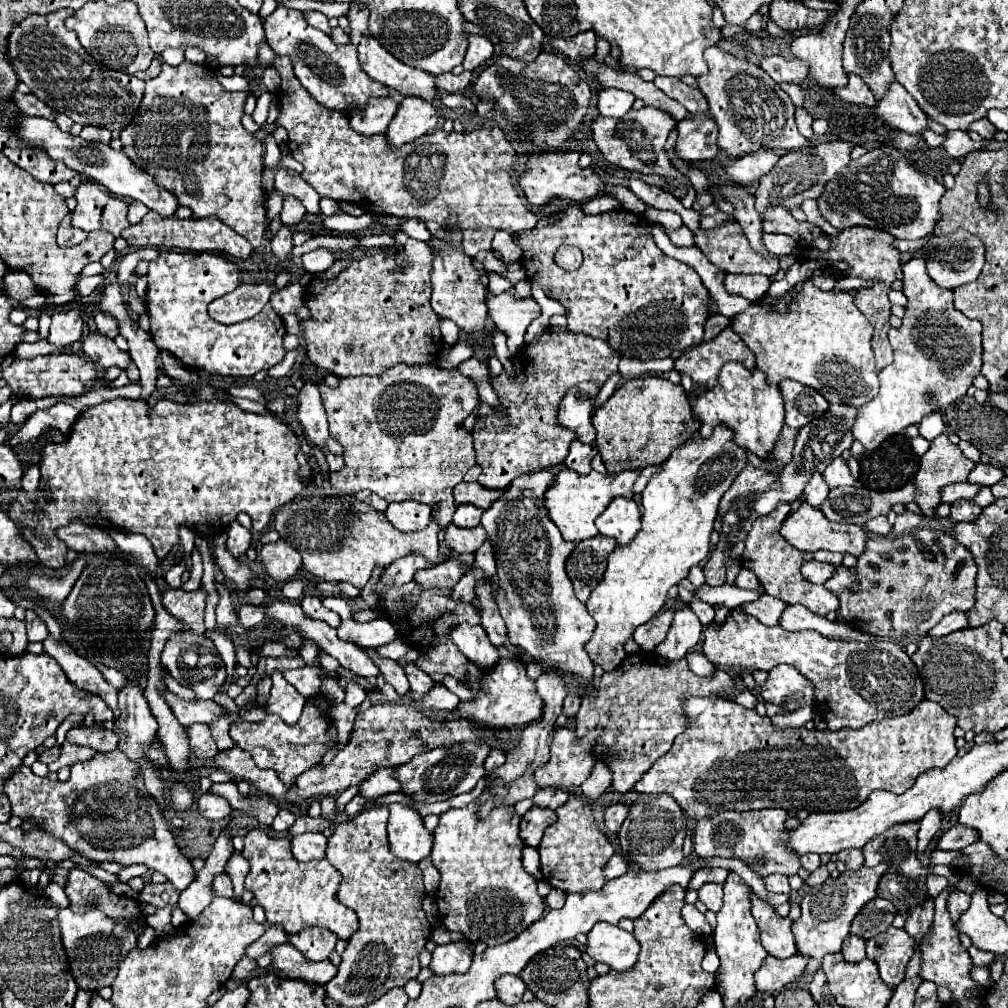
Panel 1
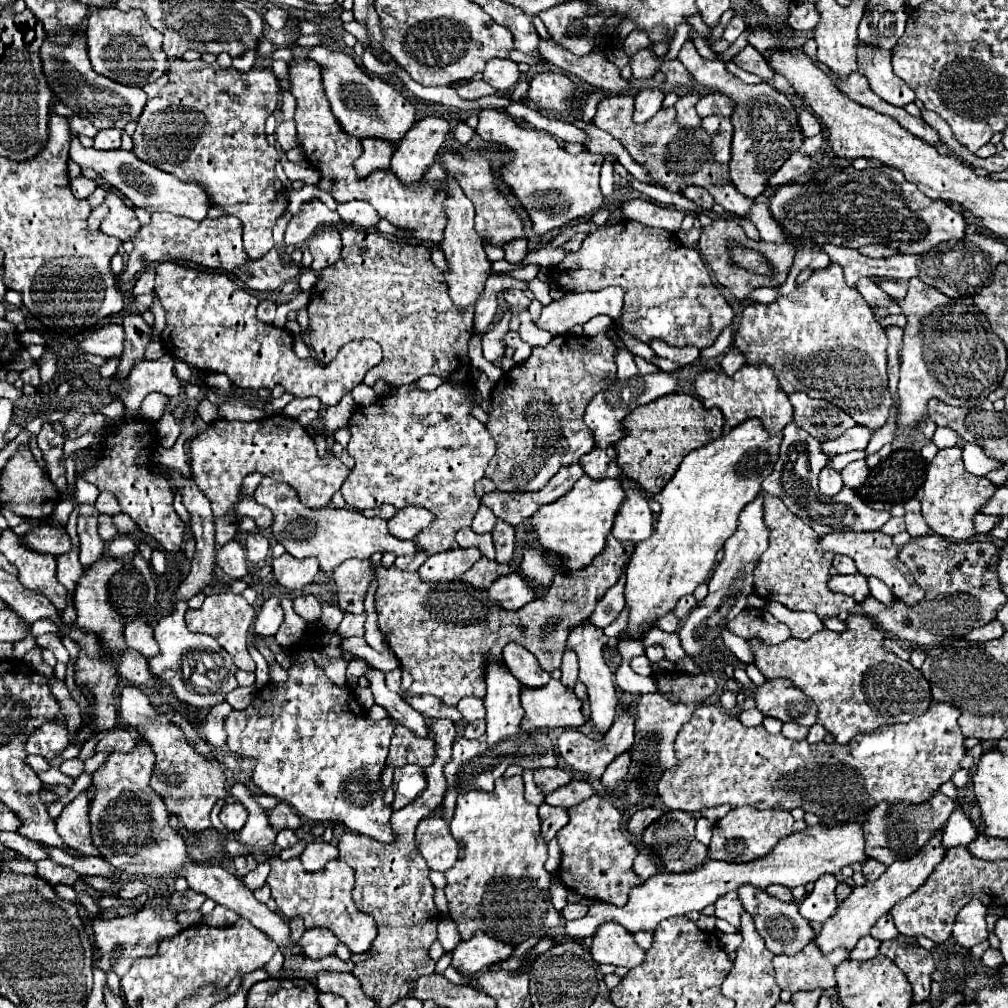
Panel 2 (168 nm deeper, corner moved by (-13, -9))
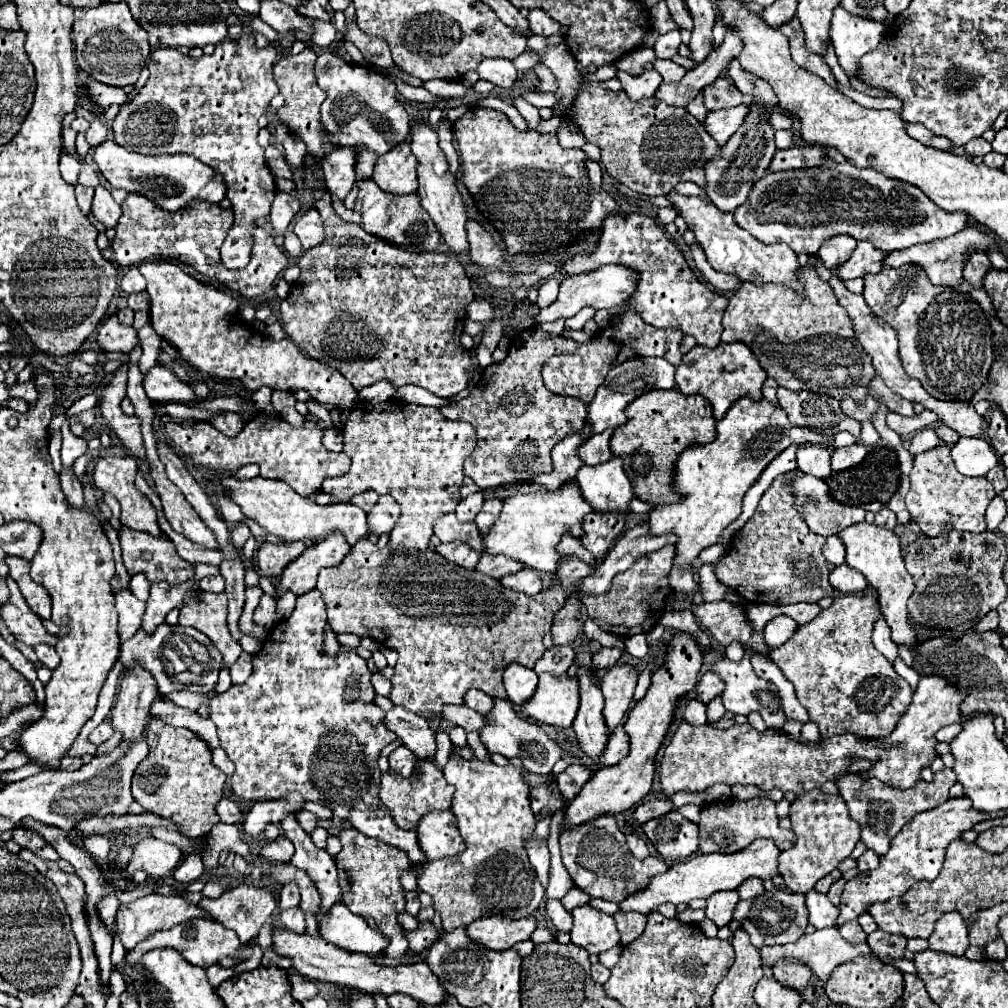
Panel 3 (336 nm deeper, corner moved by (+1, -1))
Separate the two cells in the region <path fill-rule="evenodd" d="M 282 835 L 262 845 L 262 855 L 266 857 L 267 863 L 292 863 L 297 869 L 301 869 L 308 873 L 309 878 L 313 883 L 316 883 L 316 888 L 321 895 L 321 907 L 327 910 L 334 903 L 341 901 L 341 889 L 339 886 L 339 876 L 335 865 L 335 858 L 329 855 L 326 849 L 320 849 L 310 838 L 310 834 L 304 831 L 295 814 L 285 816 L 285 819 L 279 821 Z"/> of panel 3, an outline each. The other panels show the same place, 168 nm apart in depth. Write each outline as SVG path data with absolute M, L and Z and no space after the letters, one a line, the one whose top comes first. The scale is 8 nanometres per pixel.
M295 814L285 816L279 821L279 828L283 836L290 839L295 848L294 857L290 863L308 873L321 895L321 907L327 910L334 903L341 901L339 876L335 865L335 858L329 855L326 849L320 849L304 831Z
M279 836L265 845L262 845L262 855L266 857L267 863L289 863L294 857L295 848L286 836Z

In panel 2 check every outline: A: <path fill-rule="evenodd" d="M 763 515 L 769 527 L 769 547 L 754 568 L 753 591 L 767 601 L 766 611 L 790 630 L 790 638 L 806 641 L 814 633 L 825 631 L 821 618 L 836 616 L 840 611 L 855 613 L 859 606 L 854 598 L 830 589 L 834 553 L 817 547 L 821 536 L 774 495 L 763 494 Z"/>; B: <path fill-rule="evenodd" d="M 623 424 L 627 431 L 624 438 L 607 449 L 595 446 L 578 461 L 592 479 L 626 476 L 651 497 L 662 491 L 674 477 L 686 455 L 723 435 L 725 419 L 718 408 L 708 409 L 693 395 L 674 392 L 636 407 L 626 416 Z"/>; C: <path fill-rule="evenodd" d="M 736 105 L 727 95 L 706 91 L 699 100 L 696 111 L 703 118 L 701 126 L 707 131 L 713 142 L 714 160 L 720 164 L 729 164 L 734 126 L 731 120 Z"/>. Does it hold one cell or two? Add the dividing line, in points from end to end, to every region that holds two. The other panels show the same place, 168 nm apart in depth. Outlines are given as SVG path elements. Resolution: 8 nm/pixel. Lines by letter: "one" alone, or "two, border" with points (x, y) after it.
A: two, border (767, 602), (773, 600), (792, 610), (811, 611), (820, 618)
B: two, border (613, 446), (616, 462), (621, 468), (623, 475)
C: two, border (730, 117), (710, 114), (703, 118)

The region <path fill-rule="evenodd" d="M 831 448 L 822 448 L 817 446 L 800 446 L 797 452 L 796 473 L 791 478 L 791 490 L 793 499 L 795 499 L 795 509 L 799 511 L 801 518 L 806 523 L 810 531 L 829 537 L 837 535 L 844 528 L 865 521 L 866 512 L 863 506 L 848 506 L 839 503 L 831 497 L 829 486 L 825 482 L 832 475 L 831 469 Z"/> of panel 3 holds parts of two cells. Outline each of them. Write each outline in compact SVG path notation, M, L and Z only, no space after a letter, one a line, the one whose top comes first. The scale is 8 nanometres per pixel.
M800 446L797 452L796 469L817 479L826 480L833 473L830 466L832 453L830 447Z
M796 471L794 477L791 478L791 490L793 499L795 499L795 509L799 511L801 518L806 523L810 531L829 537L837 535L844 528L865 521L866 512L863 506L848 506L839 503L831 497L829 486L823 479L817 479L807 473Z

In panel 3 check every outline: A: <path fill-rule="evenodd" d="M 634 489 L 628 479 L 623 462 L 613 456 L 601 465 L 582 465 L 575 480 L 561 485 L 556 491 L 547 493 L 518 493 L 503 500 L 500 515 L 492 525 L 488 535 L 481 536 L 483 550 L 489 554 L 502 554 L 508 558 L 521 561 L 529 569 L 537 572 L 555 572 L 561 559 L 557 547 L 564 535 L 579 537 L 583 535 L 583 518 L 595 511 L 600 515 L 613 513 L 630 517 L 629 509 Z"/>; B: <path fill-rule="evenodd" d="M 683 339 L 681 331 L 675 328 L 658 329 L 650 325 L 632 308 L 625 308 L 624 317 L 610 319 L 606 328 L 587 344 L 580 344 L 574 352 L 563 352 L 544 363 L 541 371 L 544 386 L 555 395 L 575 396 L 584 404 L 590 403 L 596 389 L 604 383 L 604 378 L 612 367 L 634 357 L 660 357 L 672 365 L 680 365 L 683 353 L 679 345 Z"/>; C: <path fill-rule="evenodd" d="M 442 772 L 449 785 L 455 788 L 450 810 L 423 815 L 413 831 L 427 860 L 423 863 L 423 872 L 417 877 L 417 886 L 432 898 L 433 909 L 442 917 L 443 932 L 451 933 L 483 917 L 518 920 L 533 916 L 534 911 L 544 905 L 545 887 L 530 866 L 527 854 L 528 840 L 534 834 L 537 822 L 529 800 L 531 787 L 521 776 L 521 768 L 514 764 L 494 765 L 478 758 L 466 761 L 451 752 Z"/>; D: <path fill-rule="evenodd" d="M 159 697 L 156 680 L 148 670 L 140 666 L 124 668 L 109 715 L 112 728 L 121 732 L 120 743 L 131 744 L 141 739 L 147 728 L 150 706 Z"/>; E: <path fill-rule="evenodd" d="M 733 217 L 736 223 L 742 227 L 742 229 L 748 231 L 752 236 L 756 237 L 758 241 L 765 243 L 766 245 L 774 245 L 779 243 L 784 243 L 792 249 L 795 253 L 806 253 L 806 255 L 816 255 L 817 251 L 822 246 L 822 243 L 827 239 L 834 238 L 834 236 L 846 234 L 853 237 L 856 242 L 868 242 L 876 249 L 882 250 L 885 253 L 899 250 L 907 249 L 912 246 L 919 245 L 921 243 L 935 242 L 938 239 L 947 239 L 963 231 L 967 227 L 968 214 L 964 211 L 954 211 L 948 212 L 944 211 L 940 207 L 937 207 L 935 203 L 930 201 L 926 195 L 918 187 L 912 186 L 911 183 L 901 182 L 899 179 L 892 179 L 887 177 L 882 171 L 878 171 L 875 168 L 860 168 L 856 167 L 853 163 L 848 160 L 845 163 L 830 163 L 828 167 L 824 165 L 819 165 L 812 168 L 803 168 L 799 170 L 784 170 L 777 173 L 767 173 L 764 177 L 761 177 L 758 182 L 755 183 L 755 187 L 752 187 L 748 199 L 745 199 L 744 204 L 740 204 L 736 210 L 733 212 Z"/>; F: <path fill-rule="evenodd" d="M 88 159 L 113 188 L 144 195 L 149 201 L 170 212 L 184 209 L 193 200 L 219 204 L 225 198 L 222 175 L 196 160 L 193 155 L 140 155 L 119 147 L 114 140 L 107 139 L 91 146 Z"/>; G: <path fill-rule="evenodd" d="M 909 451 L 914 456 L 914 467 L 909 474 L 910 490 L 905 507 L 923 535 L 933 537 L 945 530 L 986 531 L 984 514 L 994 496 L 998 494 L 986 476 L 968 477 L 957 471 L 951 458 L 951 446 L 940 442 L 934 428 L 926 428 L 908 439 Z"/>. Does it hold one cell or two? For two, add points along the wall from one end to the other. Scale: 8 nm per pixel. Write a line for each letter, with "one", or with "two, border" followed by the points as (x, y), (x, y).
A: two, border (575, 479), (581, 495), (594, 510)
B: one
C: two, border (450, 809), (456, 821), (457, 831), (464, 843), (464, 849), (457, 854), (427, 860)
D: one
E: one
F: one
G: two, border (941, 443), (918, 452), (914, 456)

